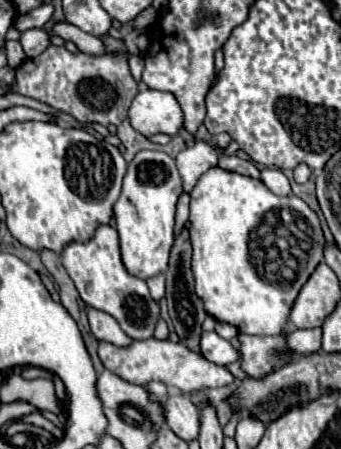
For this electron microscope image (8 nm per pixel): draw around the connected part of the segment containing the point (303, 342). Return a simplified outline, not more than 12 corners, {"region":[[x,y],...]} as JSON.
{"region":[[292,330],[288,354],[320,352],[322,330]]}

